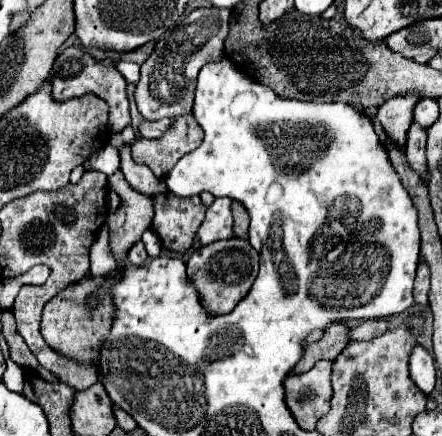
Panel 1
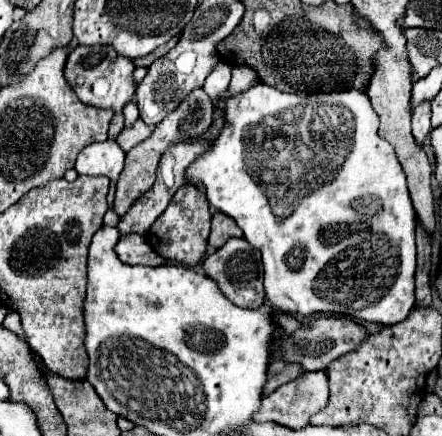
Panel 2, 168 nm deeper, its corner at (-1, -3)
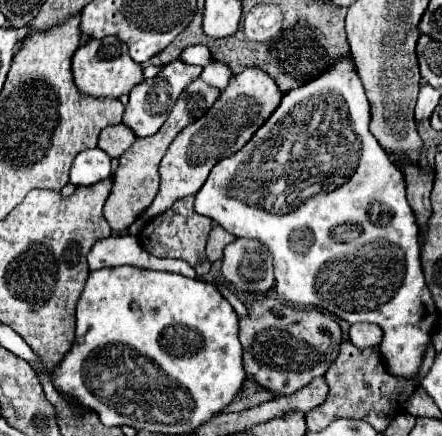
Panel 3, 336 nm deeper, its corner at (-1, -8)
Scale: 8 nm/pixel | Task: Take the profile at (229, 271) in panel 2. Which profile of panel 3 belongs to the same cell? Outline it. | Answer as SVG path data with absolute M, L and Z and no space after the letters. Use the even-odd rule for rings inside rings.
M237 238L225 246L221 272L225 282L241 292L265 294L275 282L271 252L259 240L249 238Z

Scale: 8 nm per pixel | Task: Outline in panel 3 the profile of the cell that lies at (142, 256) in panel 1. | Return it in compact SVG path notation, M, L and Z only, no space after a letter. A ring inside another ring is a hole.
M117 234L117 236L107 236L99 242L93 244L89 256L87 256L89 270L99 270L107 266L137 266L137 268L149 268L149 270L165 270L165 272L175 272L187 278L197 278L195 270L185 262L185 260L161 260L145 252L141 248L139 240L131 234Z

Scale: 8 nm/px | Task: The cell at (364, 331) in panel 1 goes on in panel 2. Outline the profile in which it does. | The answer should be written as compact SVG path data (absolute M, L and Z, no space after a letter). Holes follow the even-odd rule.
M317 317L317 319L303 323L303 327L299 331L295 331L293 335L285 335L283 331L279 331L279 335L273 343L273 355L277 357L277 351L281 351L285 361L299 363L305 371L319 371L319 369L325 369L339 355L345 355L345 353L357 349L363 343L363 339L367 339L367 337L369 337L367 329L353 319Z

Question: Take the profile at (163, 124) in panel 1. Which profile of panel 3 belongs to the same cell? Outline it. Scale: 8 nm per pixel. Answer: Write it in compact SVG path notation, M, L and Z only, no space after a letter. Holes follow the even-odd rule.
M115 124L101 130L97 148L107 152L111 158L119 158L131 144L135 142L135 134L125 124Z

